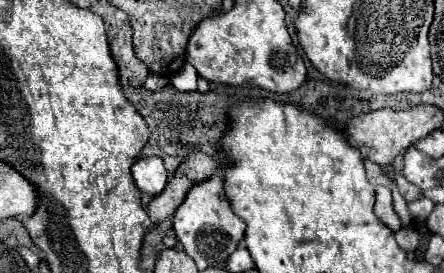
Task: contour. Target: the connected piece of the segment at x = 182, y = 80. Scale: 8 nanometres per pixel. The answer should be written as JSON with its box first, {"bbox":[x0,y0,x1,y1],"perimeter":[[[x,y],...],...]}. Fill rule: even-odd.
{"bbox":[171,64,197,92],"perimeter":[[[185,64],[181,68],[181,72],[177,72],[173,78],[171,78],[171,84],[179,90],[179,92],[195,92],[197,90],[197,70],[191,66],[191,64]]]}

